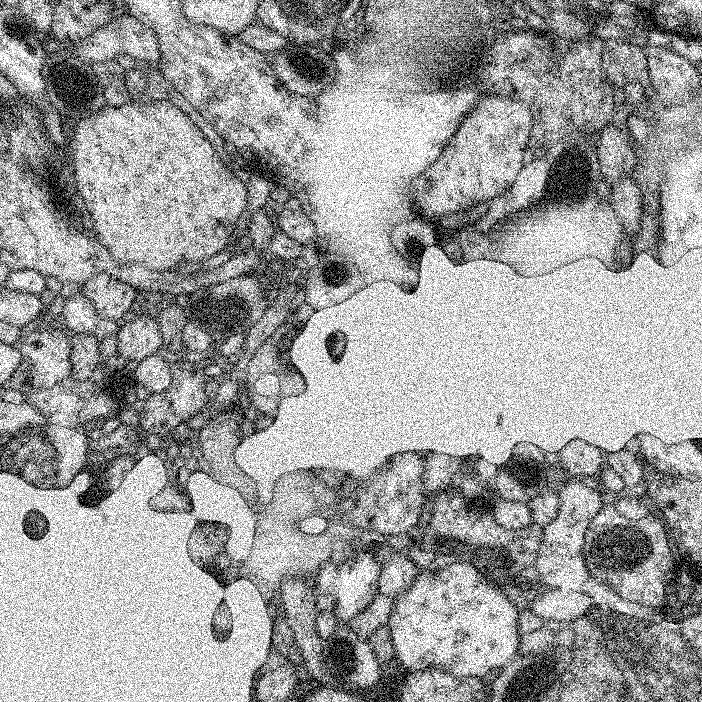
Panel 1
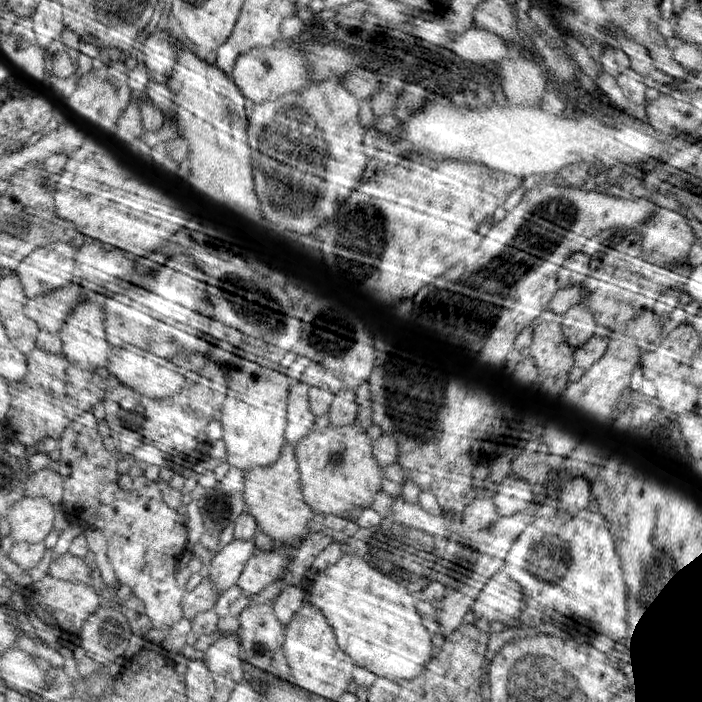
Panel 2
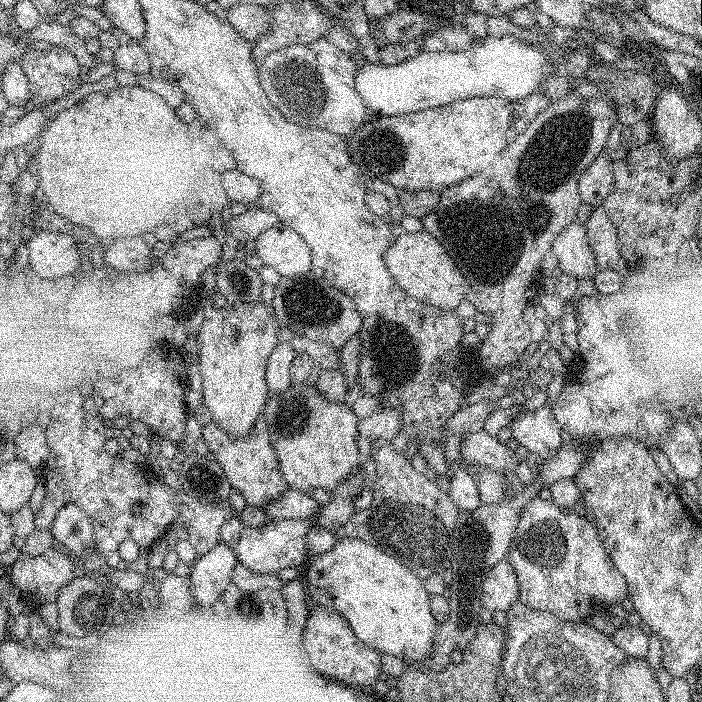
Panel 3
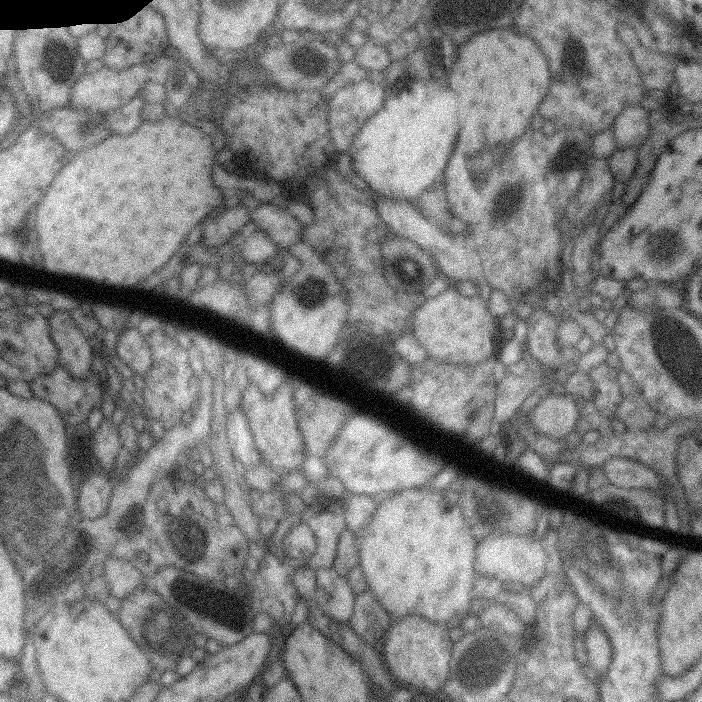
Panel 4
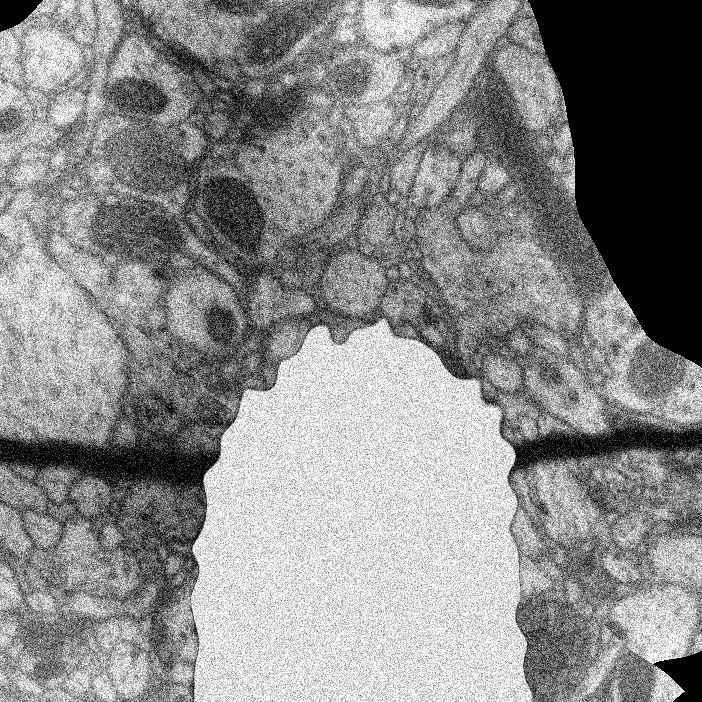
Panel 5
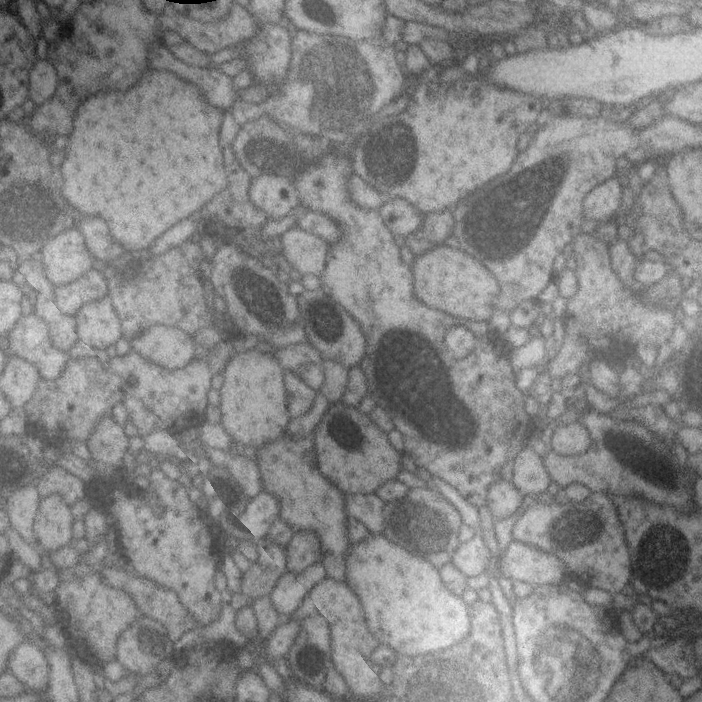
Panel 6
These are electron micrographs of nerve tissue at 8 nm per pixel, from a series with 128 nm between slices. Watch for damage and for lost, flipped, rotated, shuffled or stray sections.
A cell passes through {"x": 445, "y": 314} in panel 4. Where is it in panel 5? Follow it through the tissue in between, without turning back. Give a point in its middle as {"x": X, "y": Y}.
{"x": 351, "y": 283}

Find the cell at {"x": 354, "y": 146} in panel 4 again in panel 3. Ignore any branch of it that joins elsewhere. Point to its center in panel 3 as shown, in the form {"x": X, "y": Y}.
{"x": 430, "y": 80}

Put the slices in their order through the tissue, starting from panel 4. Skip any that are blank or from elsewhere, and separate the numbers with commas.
4, 1, 3, 2, 6, 5

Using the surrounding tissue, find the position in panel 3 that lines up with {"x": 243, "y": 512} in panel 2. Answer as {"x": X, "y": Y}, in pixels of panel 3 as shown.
{"x": 229, "y": 500}

